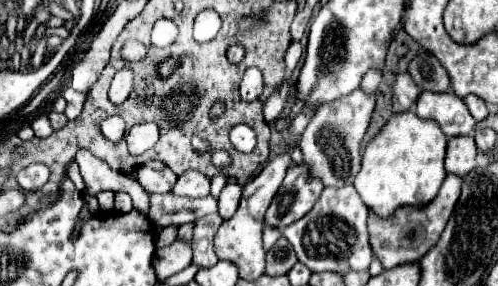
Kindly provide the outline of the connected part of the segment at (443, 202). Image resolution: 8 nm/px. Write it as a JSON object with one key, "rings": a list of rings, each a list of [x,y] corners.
{"rings":[[[447,175],[439,195],[425,205],[423,209],[411,209],[411,207],[403,207],[399,209],[395,215],[391,215],[389,219],[381,219],[377,215],[369,213],[369,235],[371,235],[371,247],[375,251],[375,257],[383,263],[385,269],[393,269],[405,263],[417,263],[425,251],[429,251],[441,237],[453,209],[455,203],[461,195],[461,183],[463,179],[457,175]]]}

